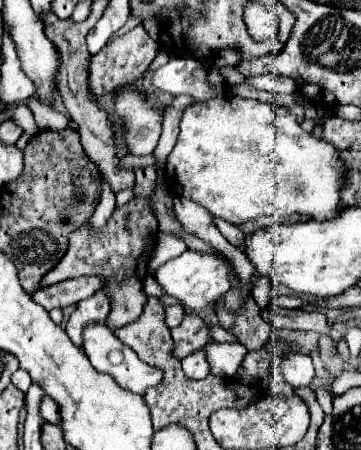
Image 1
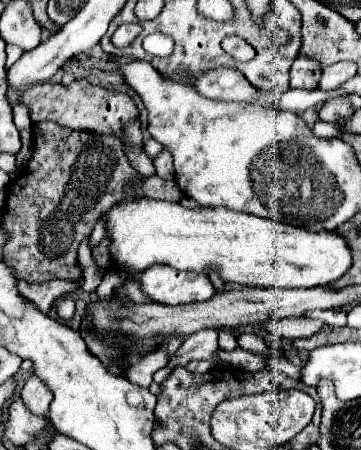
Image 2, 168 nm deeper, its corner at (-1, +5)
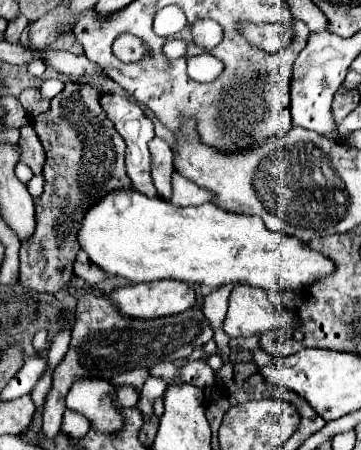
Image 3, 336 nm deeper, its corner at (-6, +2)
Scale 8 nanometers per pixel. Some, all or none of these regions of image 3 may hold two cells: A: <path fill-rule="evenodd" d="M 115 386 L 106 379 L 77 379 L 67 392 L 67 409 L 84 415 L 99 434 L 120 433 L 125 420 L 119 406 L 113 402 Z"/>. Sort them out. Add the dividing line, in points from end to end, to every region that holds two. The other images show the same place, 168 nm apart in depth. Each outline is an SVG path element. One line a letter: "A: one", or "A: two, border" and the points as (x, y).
A: one

